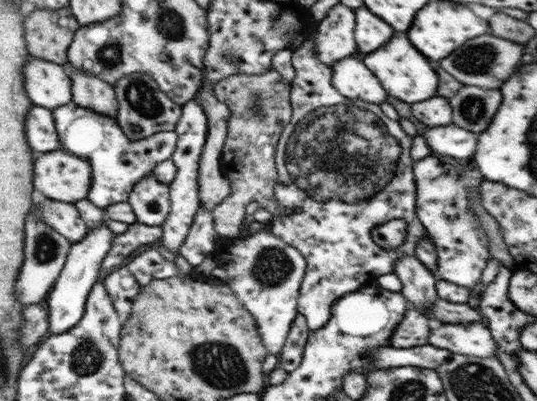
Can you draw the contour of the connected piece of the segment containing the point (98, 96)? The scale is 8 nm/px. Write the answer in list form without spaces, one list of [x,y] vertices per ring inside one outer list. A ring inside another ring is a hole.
[[[71,68],[72,102],[101,115],[108,115],[116,120],[119,102],[116,100],[114,86],[98,77],[85,75],[82,71]]]

